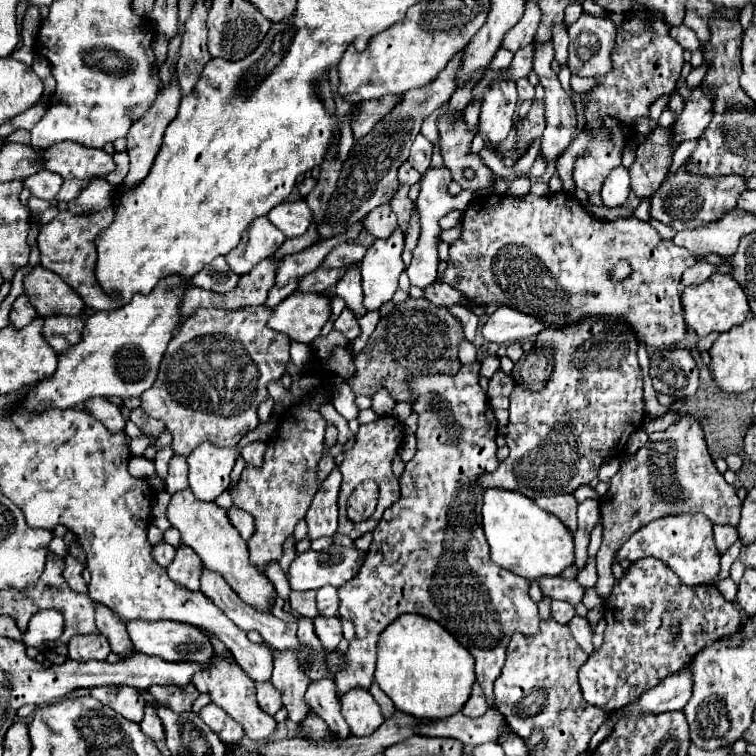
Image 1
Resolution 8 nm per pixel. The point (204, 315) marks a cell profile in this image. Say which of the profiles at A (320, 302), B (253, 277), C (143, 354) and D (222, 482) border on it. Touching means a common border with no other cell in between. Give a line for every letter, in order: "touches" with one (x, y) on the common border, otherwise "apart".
A: touches (275, 329)
B: touches (223, 308)
C: touches (162, 358)
D: touches (210, 443)

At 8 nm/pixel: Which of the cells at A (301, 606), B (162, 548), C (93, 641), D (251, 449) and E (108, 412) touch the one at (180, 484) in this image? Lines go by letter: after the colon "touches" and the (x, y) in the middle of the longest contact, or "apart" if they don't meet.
A: apart
B: apart
C: apart
D: apart
E: apart

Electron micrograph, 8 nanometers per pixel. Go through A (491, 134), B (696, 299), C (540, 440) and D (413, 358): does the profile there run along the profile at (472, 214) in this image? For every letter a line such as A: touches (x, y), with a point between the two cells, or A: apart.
A: apart
B: touches (682, 310)
C: touches (598, 318)
D: apart

